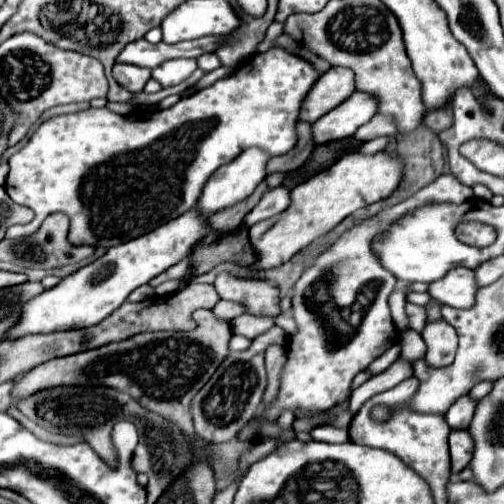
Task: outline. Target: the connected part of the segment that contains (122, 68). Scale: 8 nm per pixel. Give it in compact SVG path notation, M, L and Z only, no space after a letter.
M115 64L113 66L113 78L127 88L129 92L143 92L145 82L149 80L151 70L149 68L141 68L141 66L133 66L133 64Z

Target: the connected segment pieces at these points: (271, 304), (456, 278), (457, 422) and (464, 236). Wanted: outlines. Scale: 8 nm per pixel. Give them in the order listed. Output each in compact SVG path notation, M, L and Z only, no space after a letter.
M221 272L215 280L215 288L219 298L245 304L249 314L259 314L259 316L281 314L279 308L281 296L273 280L249 280L249 278L231 276L229 272Z
M455 268L445 278L429 284L429 294L447 306L453 308L471 308L475 302L479 286L475 280L475 272L469 268Z
M469 394L461 396L461 398L447 410L447 414L445 414L447 424L449 424L451 428L457 428L457 430L467 428L469 422L473 420L473 410L475 410L475 406L477 406L477 400L469 398Z
M467 222L461 224L457 230L457 236L461 242L469 244L469 246L489 246L495 242L495 228L487 226L487 224L479 224L479 222Z

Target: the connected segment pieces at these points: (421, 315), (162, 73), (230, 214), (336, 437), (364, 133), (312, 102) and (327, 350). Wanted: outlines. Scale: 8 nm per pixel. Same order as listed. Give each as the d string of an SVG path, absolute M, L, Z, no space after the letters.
M407 304L407 316L409 316L409 328L415 330L415 332L423 332L423 328L427 324L427 310L425 310L425 306Z
M167 60L153 70L153 78L159 80L163 88L167 88L167 86L175 86L183 82L195 70L197 70L195 60Z
M261 182L261 184L255 188L255 192L253 192L249 198L245 198L243 202L239 202L237 206L229 206L229 208L225 208L225 210L219 210L219 212L211 214L211 216L209 216L209 226L211 226L213 230L217 230L217 232L231 232L231 230L235 230L235 228L243 222L245 214L249 214L249 210L255 208L255 204L261 200L261 196L263 196L267 190L269 190L269 186L267 186L265 182Z
M317 426L311 430L311 436L315 440L321 440L321 442L335 442L335 444L341 444L341 442L347 442L349 436L345 430L337 430L333 426Z
M375 114L371 118L371 122L367 122L365 126L361 126L355 132L355 138L361 142L367 142L377 136L395 136L395 134L397 134L397 126L393 126L393 118L385 118L381 114Z
M337 66L331 68L309 90L307 98L303 100L299 120L315 122L317 118L339 106L343 100L347 100L353 92L353 70Z
M443 174L401 204L361 220L317 256L313 266L301 274L293 288L293 318L299 332L293 334L289 342L279 398L265 410L263 420L279 418L285 408L295 414L297 410L329 410L351 398L353 378L377 360L397 336L389 310L389 296L395 290L397 278L377 262L371 250L373 238L377 238L381 230L389 230L389 224L397 222L401 214L409 214L425 204L459 204L469 198L473 198L469 186L461 184L453 174Z

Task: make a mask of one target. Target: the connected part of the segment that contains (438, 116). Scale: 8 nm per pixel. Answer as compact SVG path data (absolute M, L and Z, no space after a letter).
M447 104L443 110L427 112L427 114L425 114L425 122L427 122L429 128L435 130L437 134L443 132L445 128L449 128L451 122L453 122L453 110L451 110L451 104Z

